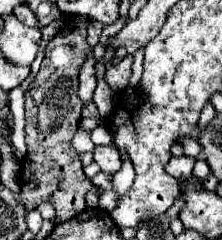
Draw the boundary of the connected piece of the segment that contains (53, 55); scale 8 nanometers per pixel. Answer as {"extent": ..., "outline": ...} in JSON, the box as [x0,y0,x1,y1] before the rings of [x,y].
{"extent":[19,16,93,222],"outline":[[[69,16],[65,20],[65,26],[59,30],[59,34],[55,34],[55,38],[49,40],[41,70],[25,94],[27,160],[19,178],[21,198],[27,210],[37,208],[41,202],[51,202],[55,206],[57,222],[81,214],[81,210],[85,210],[85,196],[93,188],[91,180],[83,172],[79,154],[71,148],[71,138],[77,132],[83,106],[83,102],[77,96],[79,68],[93,52],[93,48],[83,38],[87,36],[89,22],[89,16]]]}

